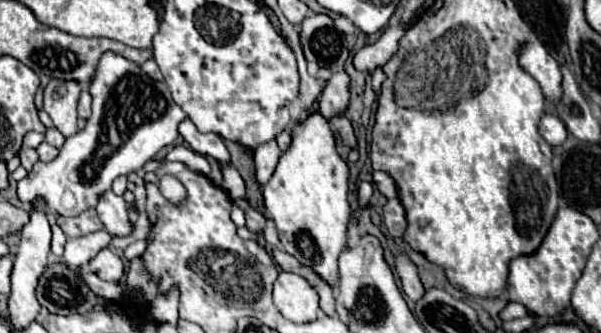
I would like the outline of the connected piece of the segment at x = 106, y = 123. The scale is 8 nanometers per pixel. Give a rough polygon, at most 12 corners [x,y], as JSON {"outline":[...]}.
{"outline":[[101,56],[87,126],[17,182],[59,216],[95,208],[187,114],[165,82]]}

